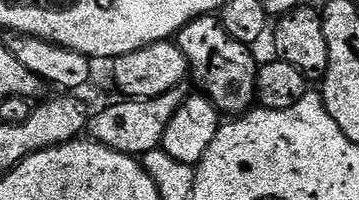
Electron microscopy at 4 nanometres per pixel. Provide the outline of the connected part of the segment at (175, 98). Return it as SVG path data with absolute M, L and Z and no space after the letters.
M181 86L166 94L158 94L153 100L117 99L117 104L108 104L100 113L93 115L88 121L87 135L97 144L110 150L118 150L127 156L142 158L150 150L161 147L166 134L166 126L170 126L170 118L178 114L182 102L190 95L187 87Z

